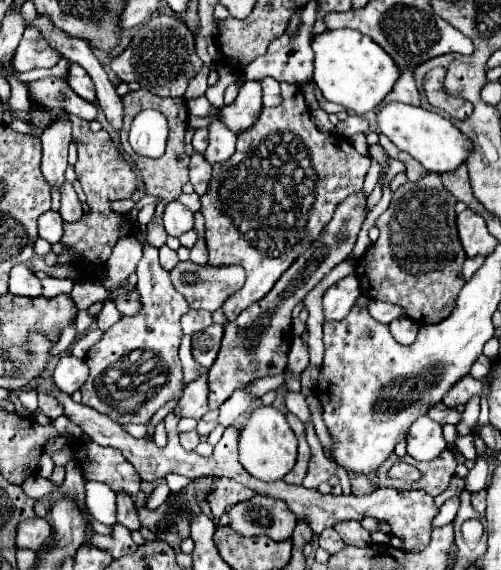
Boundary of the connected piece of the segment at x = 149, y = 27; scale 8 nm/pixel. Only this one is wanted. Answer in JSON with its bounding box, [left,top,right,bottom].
[111,16,203,98]

